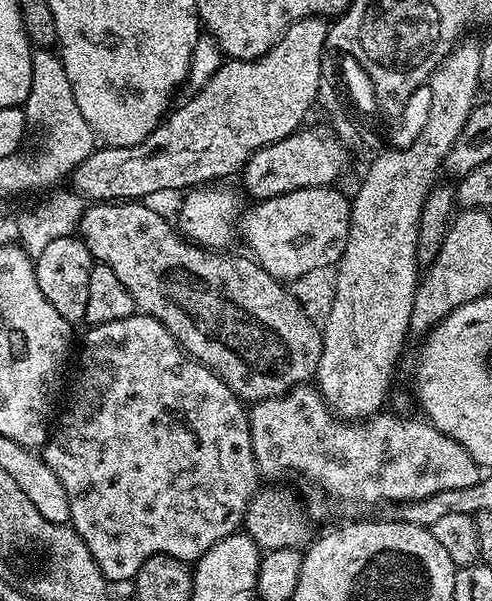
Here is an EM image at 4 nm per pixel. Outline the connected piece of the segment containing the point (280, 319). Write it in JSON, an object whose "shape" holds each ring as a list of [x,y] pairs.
{"shape":[[[95,202],[90,206],[84,207],[83,217],[79,220],[77,235],[80,240],[85,242],[85,246],[89,246],[89,254],[92,261],[109,265],[113,270],[113,274],[117,274],[117,278],[121,278],[121,282],[125,285],[125,290],[129,290],[129,294],[133,294],[133,302],[136,309],[142,315],[152,316],[154,320],[161,322],[161,326],[165,326],[165,330],[169,330],[171,337],[179,343],[180,348],[191,359],[197,361],[199,364],[204,364],[210,372],[217,374],[217,378],[221,378],[221,382],[225,382],[225,386],[229,386],[229,390],[233,390],[233,394],[239,397],[240,400],[254,402],[256,400],[264,400],[265,398],[273,398],[274,396],[285,394],[290,388],[296,388],[298,384],[308,383],[314,377],[319,355],[322,352],[321,328],[306,316],[302,306],[293,297],[292,293],[280,281],[272,278],[260,264],[255,263],[254,259],[248,258],[246,255],[243,255],[244,257],[226,256],[228,254],[226,251],[208,250],[191,243],[190,240],[184,238],[176,231],[172,221],[170,224],[161,213],[154,212],[147,204],[150,203]]]}

